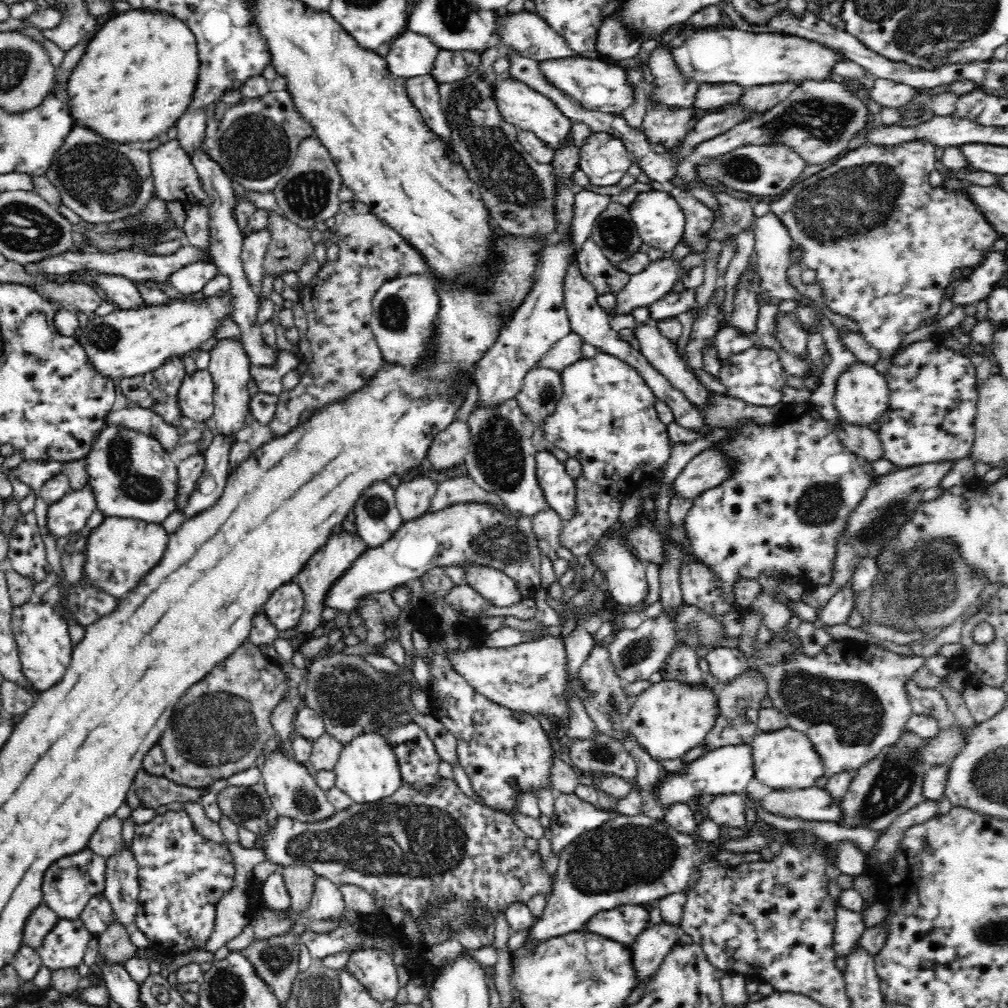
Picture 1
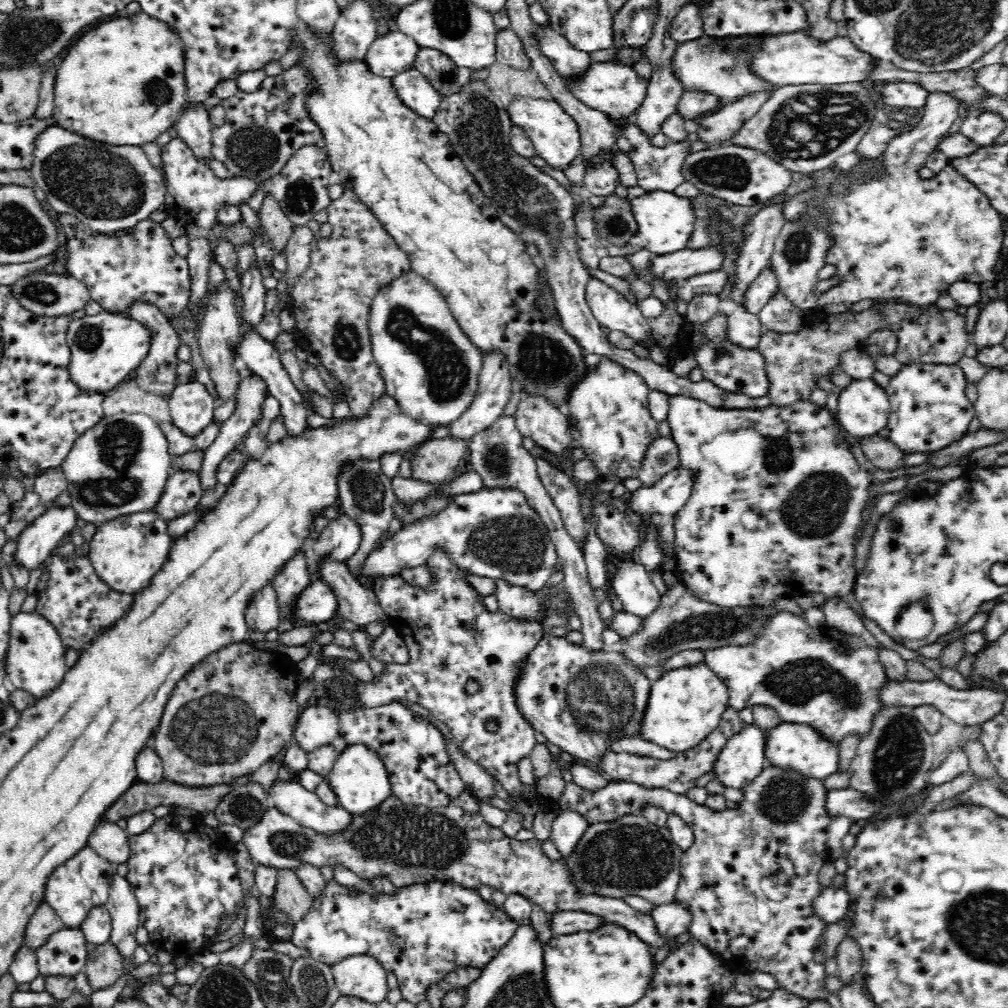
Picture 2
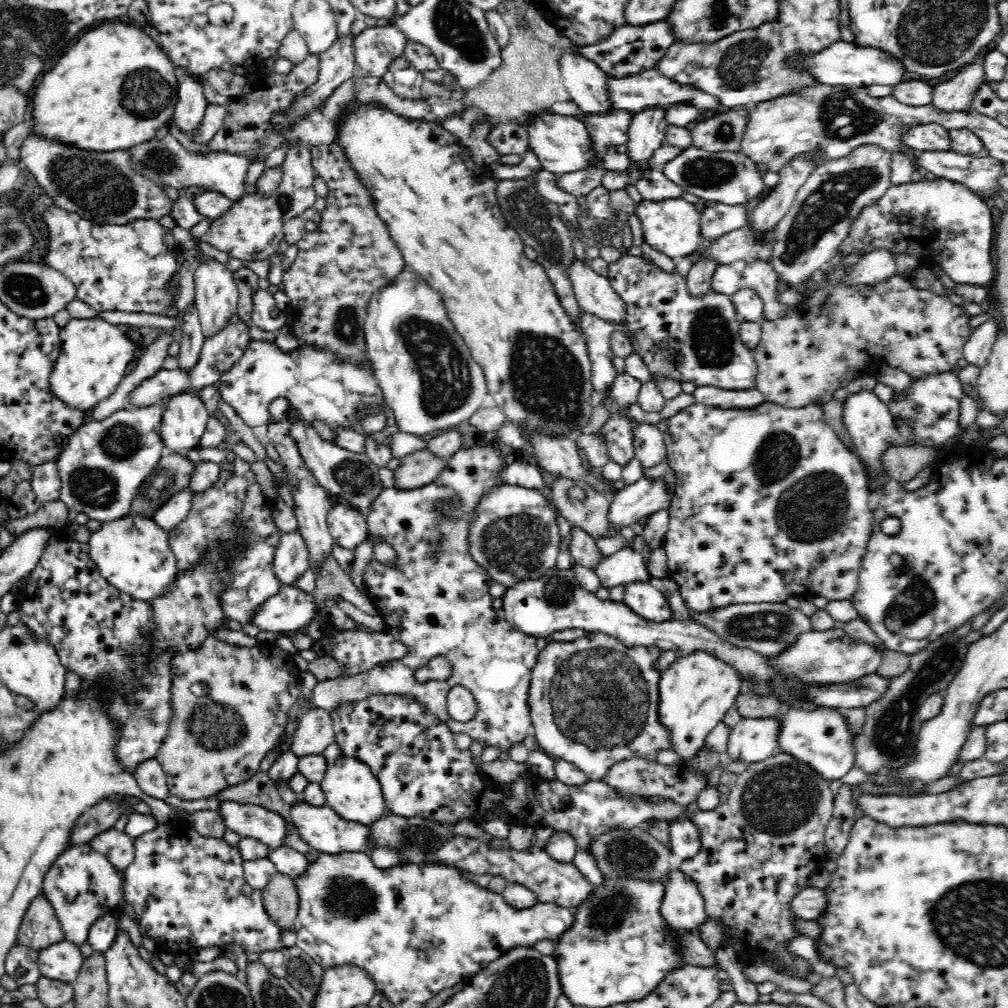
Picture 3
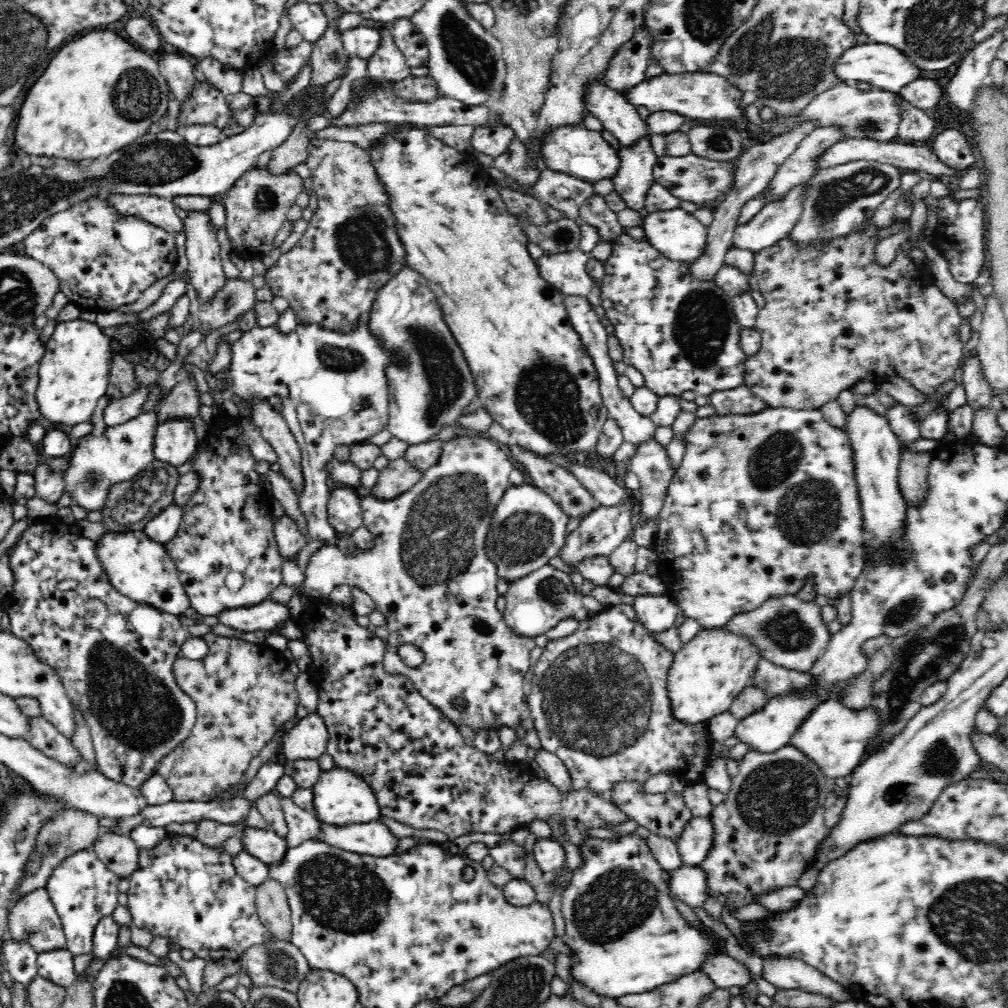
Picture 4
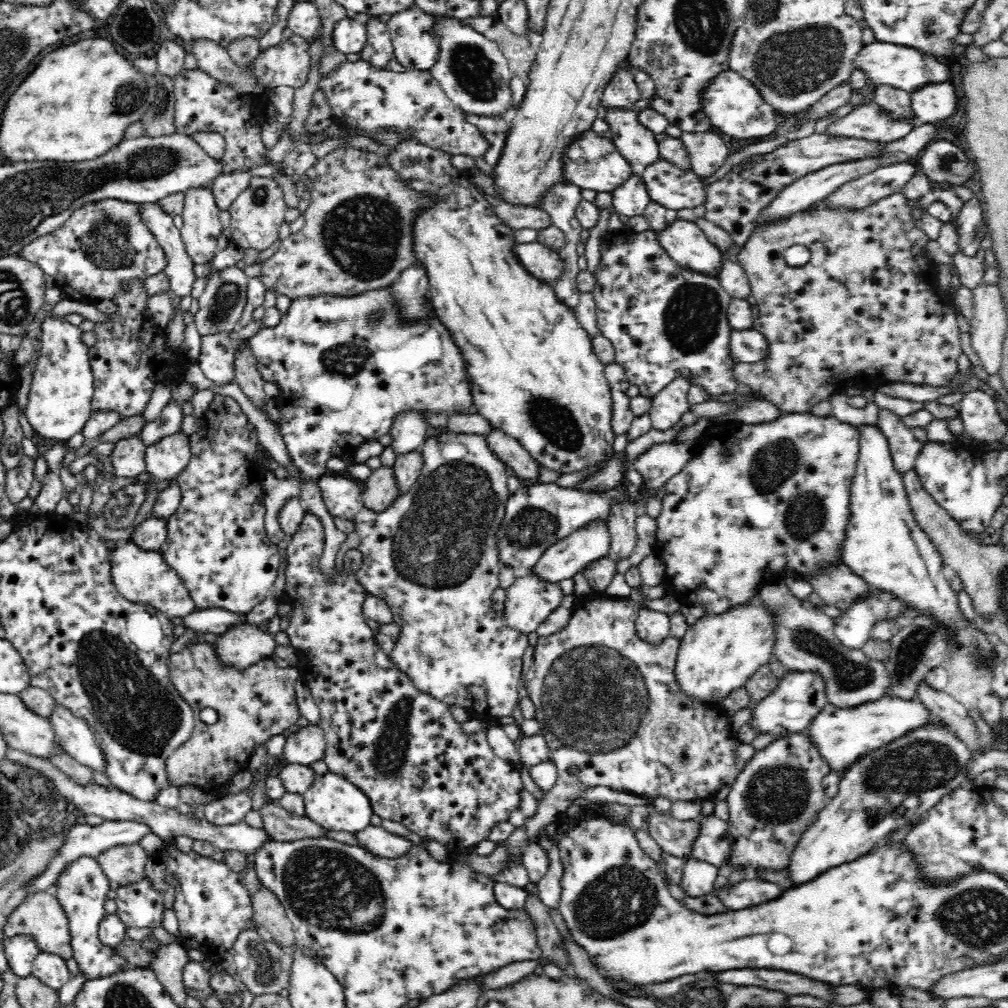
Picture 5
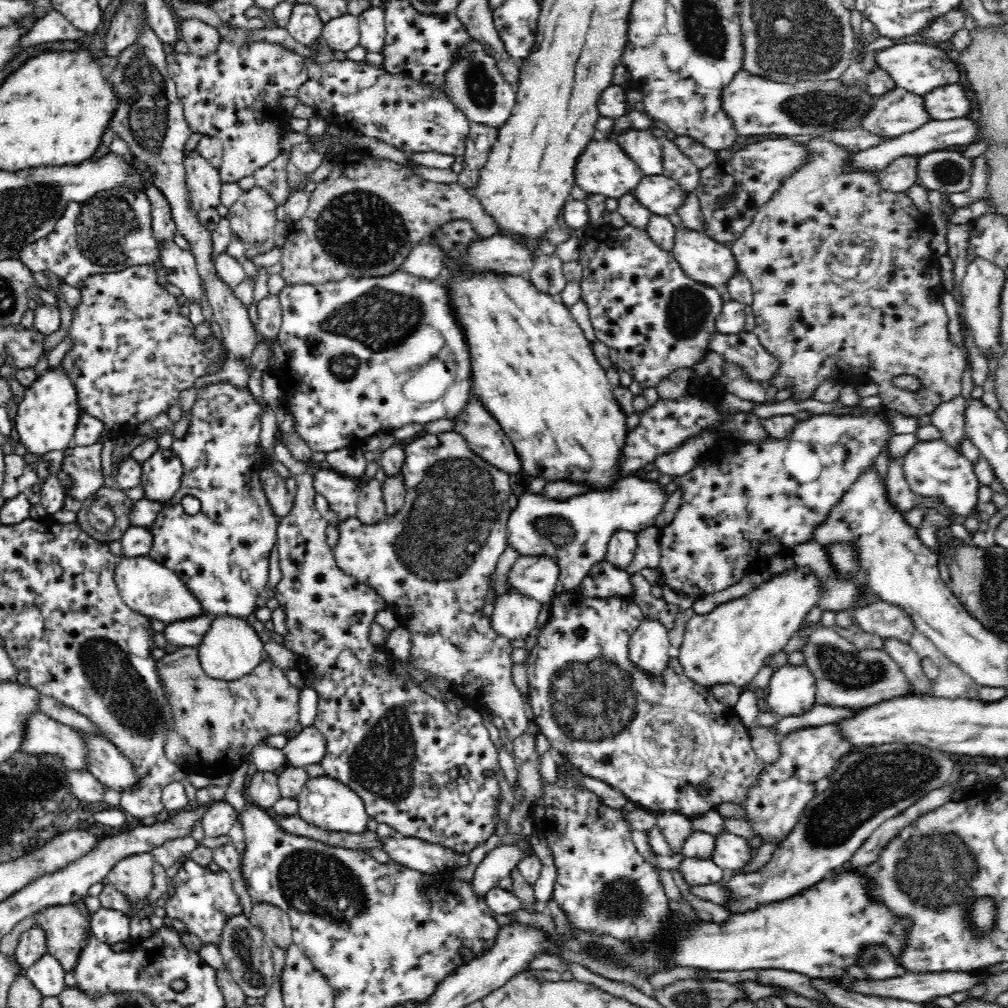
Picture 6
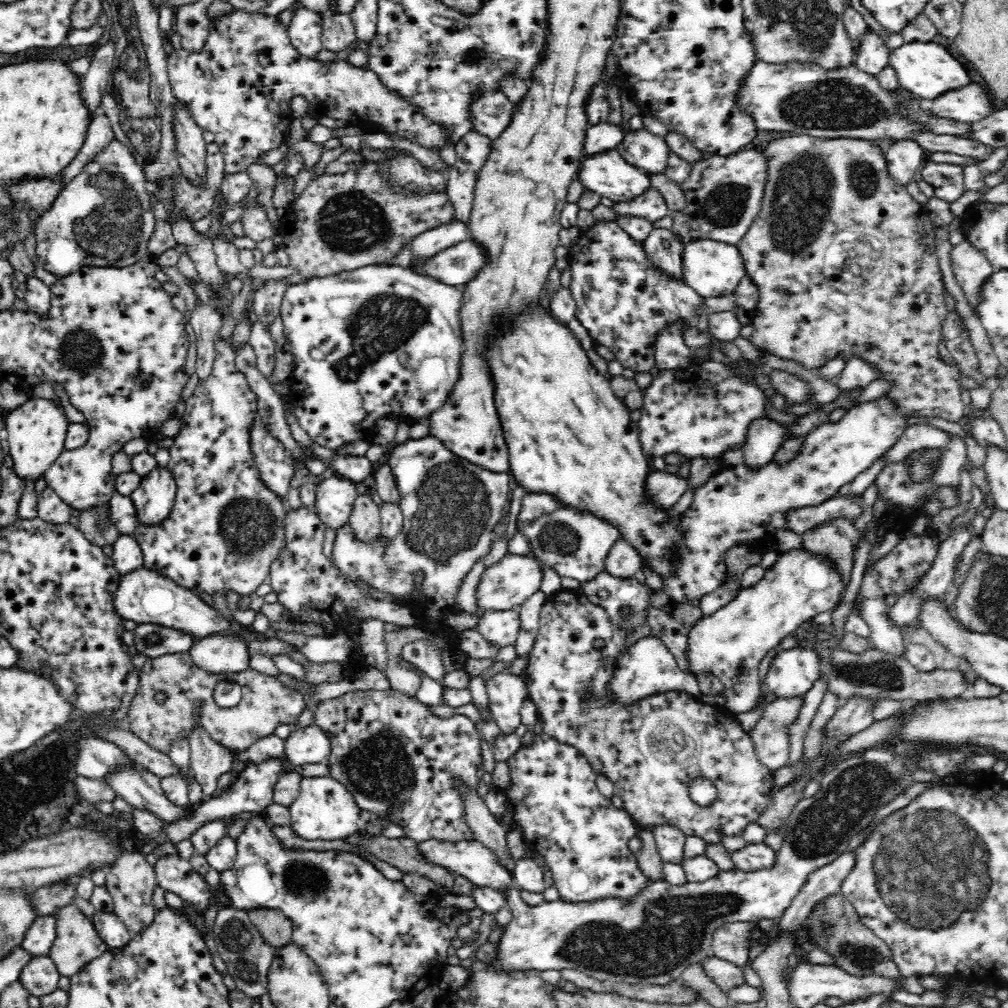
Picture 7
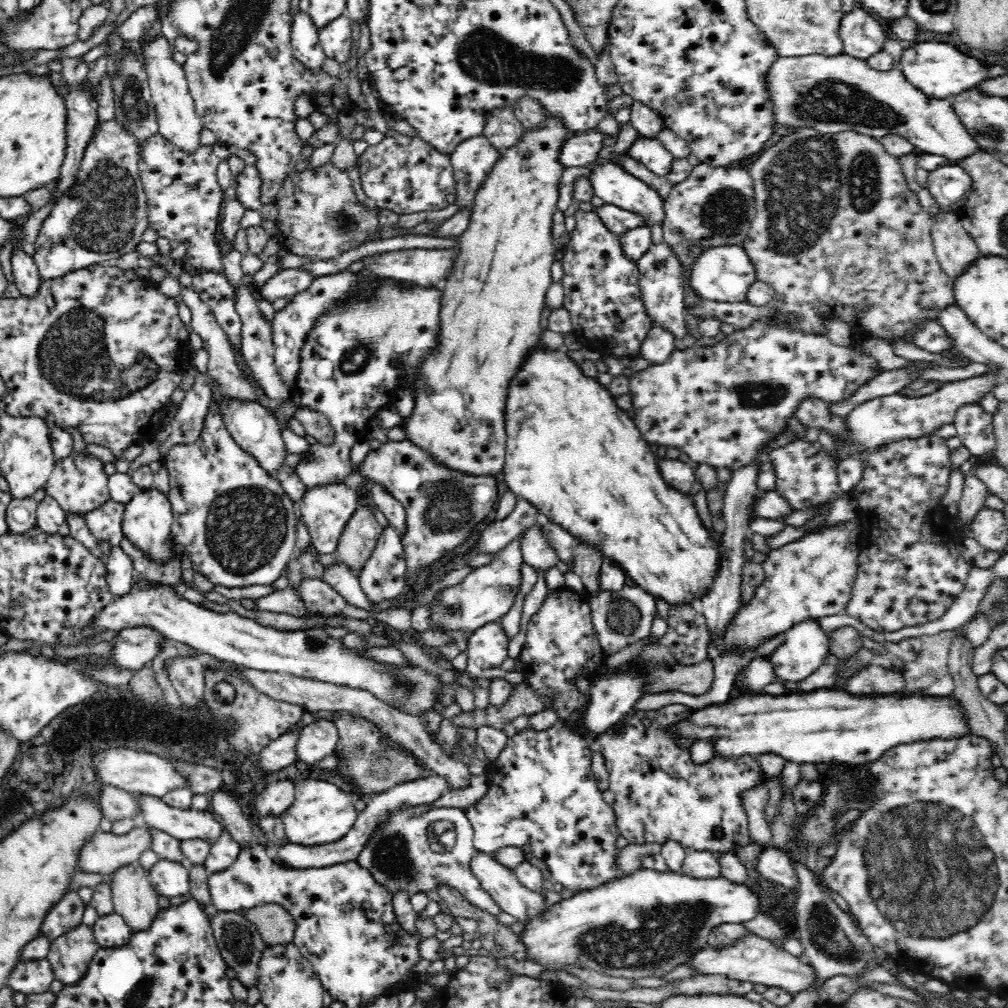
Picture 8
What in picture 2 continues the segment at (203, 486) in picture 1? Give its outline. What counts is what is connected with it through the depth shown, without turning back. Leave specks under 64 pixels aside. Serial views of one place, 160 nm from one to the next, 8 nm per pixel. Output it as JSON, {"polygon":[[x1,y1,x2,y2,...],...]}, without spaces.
{"polygon":[[252,374,248,378,243,378,241,382,240,391,235,398,236,410,225,422,221,422,216,438,208,448,205,448,203,454,203,463,199,471,199,481,203,492,212,492,220,488,218,485,218,468,222,464,224,458,230,454,236,448,241,439,248,433,252,427,257,427,261,420,260,406,262,406,262,400,264,396,268,394,268,388,264,385,264,381,260,377]]}

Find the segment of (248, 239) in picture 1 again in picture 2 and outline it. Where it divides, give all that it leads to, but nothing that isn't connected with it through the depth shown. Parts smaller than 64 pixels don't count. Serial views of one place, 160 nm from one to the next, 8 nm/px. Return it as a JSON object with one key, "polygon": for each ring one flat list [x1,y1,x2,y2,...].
{"polygon":[[252,265,242,276,242,293,244,293,244,316,246,323,258,326,264,316,266,304,264,274,258,265]]}

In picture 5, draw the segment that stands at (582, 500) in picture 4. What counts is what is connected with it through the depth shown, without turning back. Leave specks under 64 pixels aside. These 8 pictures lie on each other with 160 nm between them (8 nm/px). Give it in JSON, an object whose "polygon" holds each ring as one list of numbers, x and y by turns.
{"polygon":[[496,428,486,438,488,443,491,444,492,451,498,455,500,460,512,468,521,480,524,482,540,480,542,470,540,470,541,466,538,459,532,457,528,450,514,438,508,437]]}

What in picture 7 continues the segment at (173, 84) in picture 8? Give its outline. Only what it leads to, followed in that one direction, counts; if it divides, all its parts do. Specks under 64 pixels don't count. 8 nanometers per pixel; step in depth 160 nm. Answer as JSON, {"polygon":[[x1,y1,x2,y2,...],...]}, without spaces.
{"polygon":[[180,102,174,118,176,131,176,149,182,174,188,178,192,186,206,188,208,184,207,144,204,141,203,130,185,112,185,106]]}

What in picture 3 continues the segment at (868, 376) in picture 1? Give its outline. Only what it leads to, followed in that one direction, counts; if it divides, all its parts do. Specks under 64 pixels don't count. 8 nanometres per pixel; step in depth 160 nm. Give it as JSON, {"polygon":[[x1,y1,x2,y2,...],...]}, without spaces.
{"polygon":[[860,390,856,394,850,394,846,400,844,400,844,408,842,408,843,416,842,422,844,428,848,431,848,436,852,439,854,448,856,448,855,454,859,456,860,462,862,462,864,468,872,469,874,475,881,473,880,455,886,447,895,444,897,428,895,418,890,413,889,407,870,390]]}

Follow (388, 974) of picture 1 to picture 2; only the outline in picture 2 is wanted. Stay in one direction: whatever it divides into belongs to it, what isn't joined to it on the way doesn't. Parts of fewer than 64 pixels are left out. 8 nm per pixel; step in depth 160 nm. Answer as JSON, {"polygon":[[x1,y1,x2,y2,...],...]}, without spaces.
{"polygon":[[370,954,352,955,331,967,340,994,356,995,372,1004,388,998,388,974,378,958]]}

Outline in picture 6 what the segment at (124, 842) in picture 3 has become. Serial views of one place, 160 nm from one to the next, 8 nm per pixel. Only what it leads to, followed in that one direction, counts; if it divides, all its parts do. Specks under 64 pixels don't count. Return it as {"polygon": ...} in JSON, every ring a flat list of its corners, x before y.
{"polygon":[[150,852,125,856,108,872,108,882,118,891,126,893,129,900,144,900,152,890,154,861]]}

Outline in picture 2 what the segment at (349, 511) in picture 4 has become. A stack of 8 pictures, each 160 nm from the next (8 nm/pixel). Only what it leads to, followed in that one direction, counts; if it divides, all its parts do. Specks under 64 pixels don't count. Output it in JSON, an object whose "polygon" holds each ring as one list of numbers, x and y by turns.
{"polygon":[[341,512,336,519,327,521,318,540,303,552,307,571,312,581,322,578,318,565,324,558,346,563,360,550,361,532,357,524]]}

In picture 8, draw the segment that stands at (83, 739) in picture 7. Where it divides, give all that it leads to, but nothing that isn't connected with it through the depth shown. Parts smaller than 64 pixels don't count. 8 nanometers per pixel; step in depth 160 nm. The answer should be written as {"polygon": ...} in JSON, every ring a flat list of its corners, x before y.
{"polygon":[[124,746,104,748,95,752,92,757,92,768,102,782,133,794,142,793,163,797,170,792,170,789,187,787,186,780,172,768,168,759]]}

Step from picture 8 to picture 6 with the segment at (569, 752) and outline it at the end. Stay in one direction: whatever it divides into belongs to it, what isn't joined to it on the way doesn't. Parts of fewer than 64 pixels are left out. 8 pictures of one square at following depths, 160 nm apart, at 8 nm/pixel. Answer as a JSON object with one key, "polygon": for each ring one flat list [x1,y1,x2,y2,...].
{"polygon":[[557,753,554,754,558,759,562,758,564,763,568,765,570,776,561,774,559,767,557,768,558,779,553,784,546,781,546,788,544,788,546,789,546,794,544,794,542,798,538,798,536,804,532,806,531,819,532,822,535,823,535,830,538,831,538,834,542,835,543,838,546,838,549,841,550,847,552,848,557,862,556,867,558,868,558,879,553,897,556,904,560,907,560,910,566,915,570,926,573,926,573,928,583,930,583,932,587,932,588,934,594,934,595,932,597,936,611,936,612,938,615,938,615,940,629,944,629,946,635,948,637,952,640,952,640,946,645,946,645,950,657,946,657,948,661,950,657,954,657,960,661,962,661,966,670,969,688,968,704,970,705,972,711,970,717,970,718,972,734,970,740,972,741,970,780,968,780,970,787,970,788,972,804,974,804,976,808,976,811,980,814,978,824,978,830,981,844,981,845,979,850,978,848,976,848,968,852,968,852,966,860,967,860,964,862,964,862,956,864,956,864,950,868,950,870,946,883,946,883,948,895,958,895,961,899,965,902,964,902,956,904,956,904,950,906,950,908,940,910,940,910,930,912,930,912,926,914,926,913,918,911,918,911,916,897,916,895,912,891,910,891,906,889,906,885,900,881,900,880,895,877,897,876,895,872,895,875,878,871,878,871,876,867,874,866,869,864,871,855,870,855,868,851,868,851,866,833,872,823,880,820,880,820,882,814,884,814,886,810,886,810,888,801,890,796,894,788,895,788,898,784,898,784,900,770,902,770,904,758,904,754,910,746,910,746,912,731,914,730,918,726,918,724,922,713,922,713,920,702,919,698,919,696,922,693,922,693,920,690,920,690,922,684,920,683,922,683,920,679,918,681,915,676,914,675,916,675,912,671,910,671,901,669,900,668,895,666,895,666,891,661,882,660,869,653,864,650,864,650,862,647,862,646,858,640,854,638,848,636,848,633,837,630,835,632,830,631,826,621,817,621,814,617,809,604,804,597,794,586,789,580,789,576,781,572,779,572,776,578,774,578,772,563,758,563,755,559,756]]}

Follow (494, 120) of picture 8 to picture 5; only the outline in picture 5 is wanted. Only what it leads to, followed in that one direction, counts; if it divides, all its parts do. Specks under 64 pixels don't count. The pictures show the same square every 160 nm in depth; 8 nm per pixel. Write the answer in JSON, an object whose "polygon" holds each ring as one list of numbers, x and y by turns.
{"polygon":[[444,14,430,16,434,19,432,34,437,44,437,59,428,71,451,103,464,113,510,117,512,114,510,89,512,75,499,42,478,33,472,26,464,24,460,18,451,18]]}

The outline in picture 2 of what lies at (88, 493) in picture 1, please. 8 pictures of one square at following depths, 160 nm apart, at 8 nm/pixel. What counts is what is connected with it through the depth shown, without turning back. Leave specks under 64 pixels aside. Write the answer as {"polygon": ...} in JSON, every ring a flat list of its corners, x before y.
{"polygon":[[72,506,48,507,20,534,12,564,36,570,58,542,78,526,80,515]]}

